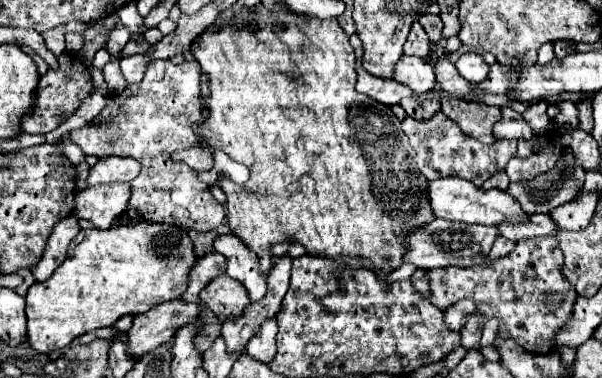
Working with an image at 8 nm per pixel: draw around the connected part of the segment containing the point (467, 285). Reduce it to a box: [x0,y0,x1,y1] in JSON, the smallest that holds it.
[430,235,578,353]

